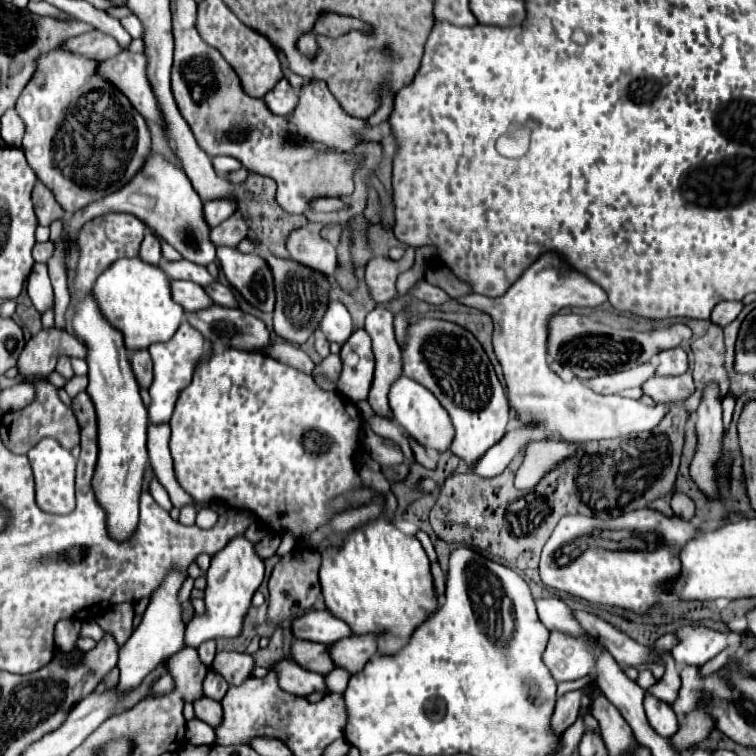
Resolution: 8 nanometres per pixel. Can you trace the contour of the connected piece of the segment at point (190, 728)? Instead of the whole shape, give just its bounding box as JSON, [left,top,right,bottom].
[185,720,217,744]

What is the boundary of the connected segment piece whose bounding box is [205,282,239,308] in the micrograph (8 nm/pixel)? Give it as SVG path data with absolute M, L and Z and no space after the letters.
M213 284L213 288L205 288L209 290L209 296L213 296L213 302L219 304L219 306L225 306L225 308L239 308L239 302L237 298L233 296L233 290L225 284Z

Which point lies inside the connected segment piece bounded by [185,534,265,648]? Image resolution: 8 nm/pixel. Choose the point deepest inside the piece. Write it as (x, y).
(235, 573)

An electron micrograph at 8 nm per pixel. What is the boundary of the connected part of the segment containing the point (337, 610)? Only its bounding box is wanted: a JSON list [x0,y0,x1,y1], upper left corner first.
[319,516,437,654]

